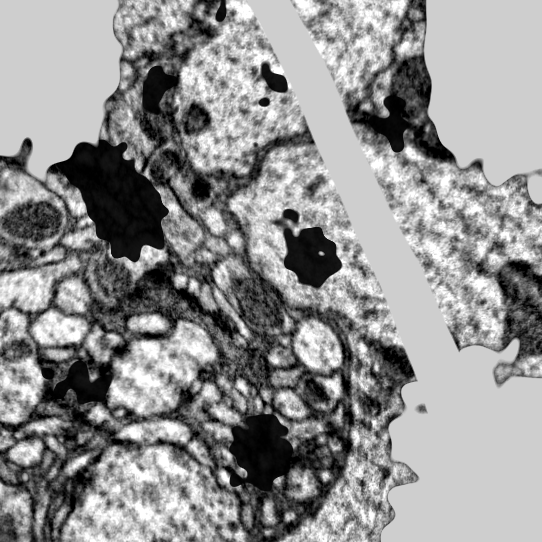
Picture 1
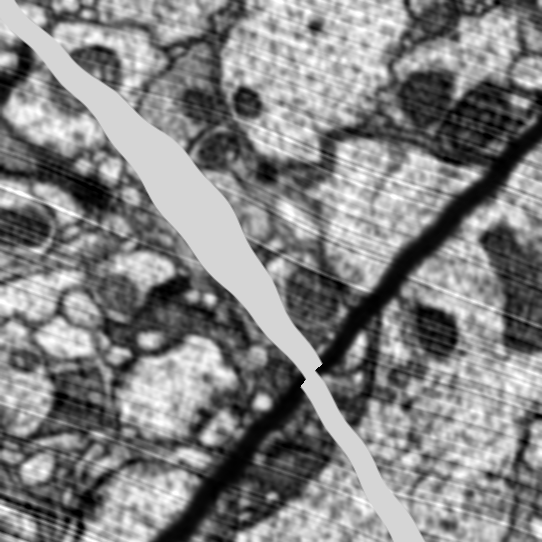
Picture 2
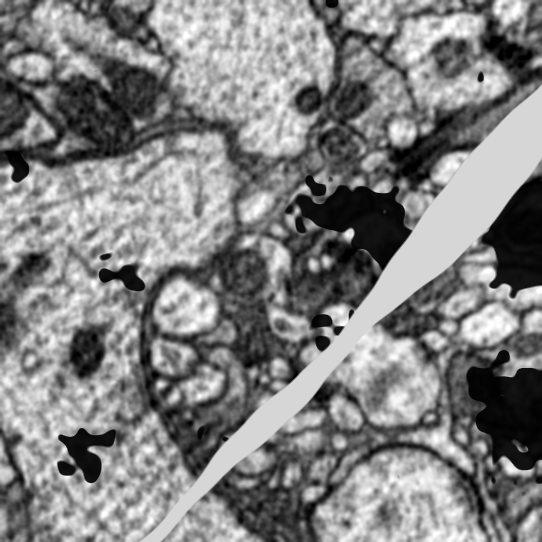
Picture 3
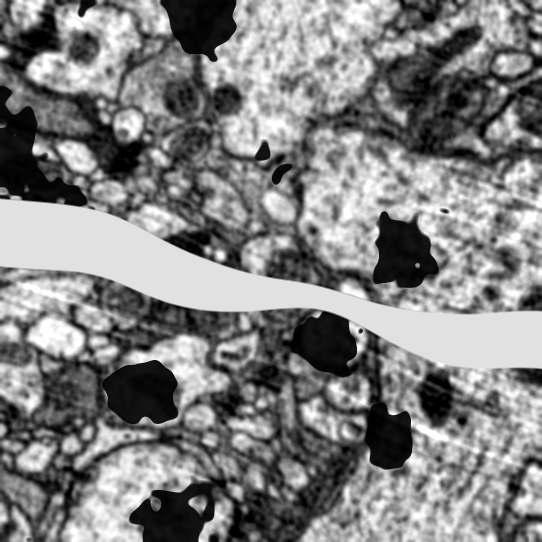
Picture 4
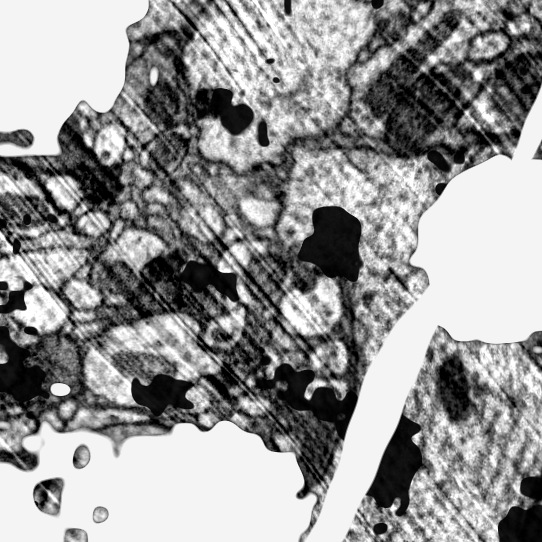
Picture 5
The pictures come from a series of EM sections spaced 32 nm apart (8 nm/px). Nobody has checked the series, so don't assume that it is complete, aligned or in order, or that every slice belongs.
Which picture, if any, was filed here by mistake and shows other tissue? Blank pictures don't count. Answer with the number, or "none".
none

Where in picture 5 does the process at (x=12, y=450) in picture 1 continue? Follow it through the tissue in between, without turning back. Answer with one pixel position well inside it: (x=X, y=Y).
(x=12, y=439)

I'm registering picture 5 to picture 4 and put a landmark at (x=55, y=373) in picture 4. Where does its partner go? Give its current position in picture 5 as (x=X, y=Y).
(x=35, y=347)

